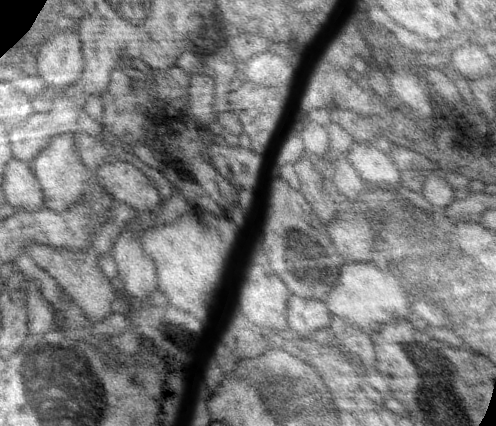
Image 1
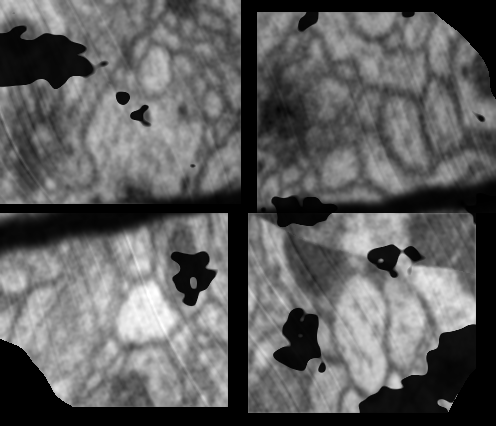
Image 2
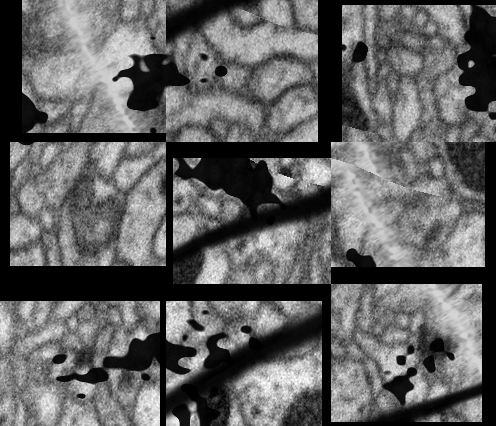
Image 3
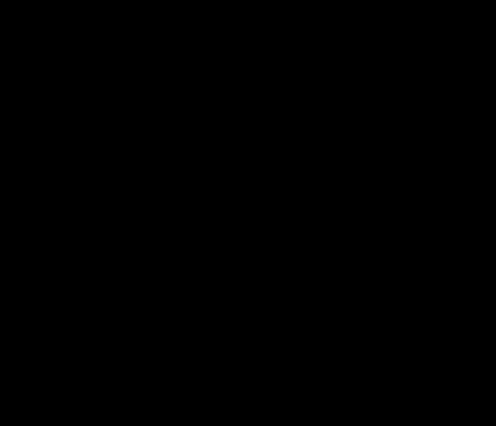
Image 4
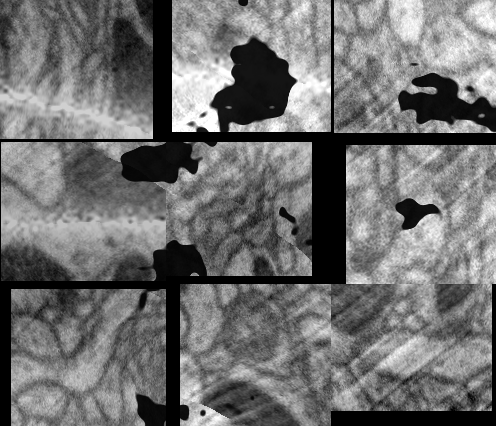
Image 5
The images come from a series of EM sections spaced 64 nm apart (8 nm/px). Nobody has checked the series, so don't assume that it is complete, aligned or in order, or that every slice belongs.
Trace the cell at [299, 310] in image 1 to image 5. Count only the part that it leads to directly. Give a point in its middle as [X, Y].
[315, 329]

